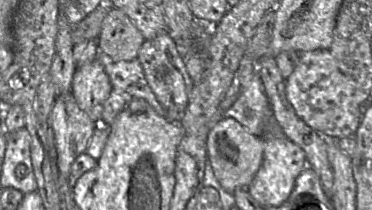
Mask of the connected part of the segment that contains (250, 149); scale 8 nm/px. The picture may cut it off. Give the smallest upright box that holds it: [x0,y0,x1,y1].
[206,118,263,194]

